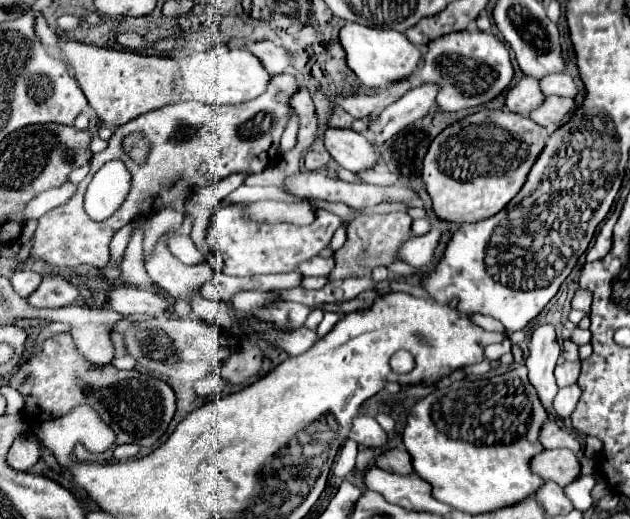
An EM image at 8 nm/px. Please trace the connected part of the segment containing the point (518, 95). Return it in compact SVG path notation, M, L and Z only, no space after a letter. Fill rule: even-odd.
M523 76L513 88L505 92L505 106L511 112L517 112L521 116L527 116L539 102L543 102L543 92L539 90L539 84L531 76Z

